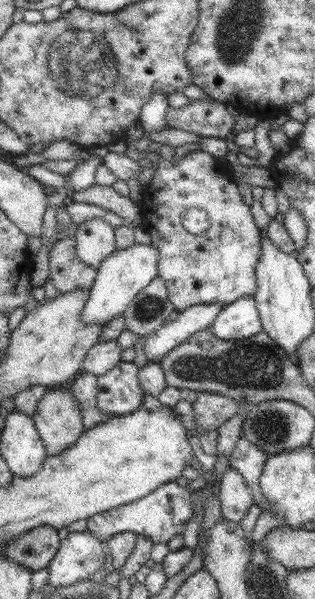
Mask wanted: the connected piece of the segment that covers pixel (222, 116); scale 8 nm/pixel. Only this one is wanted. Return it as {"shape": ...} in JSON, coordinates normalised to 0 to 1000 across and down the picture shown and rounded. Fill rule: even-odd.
{"shape":[[[600,165],[597,174],[575,180],[530,179],[521,202],[530,212],[606,220],[632,229],[670,229],[714,234],[743,209],[746,195],[714,182],[717,172],[683,165]]]}

